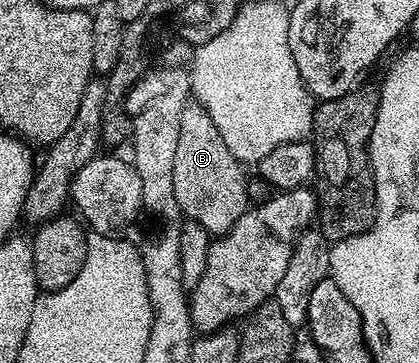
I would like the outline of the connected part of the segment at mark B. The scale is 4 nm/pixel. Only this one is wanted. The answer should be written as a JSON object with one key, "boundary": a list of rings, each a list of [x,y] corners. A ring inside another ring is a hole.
{"boundary":[[[194,99],[187,101],[185,107],[181,107],[181,128],[177,135],[176,158],[173,159],[173,191],[180,212],[212,236],[227,233],[251,203],[242,170],[242,164],[227,149],[202,103]]]}

